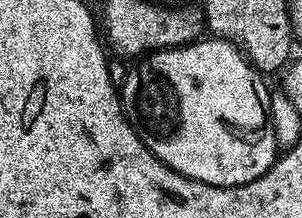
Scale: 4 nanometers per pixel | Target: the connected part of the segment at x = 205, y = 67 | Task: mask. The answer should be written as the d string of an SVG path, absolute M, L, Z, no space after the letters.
M201 38L192 41L191 44L183 44L180 48L161 48L159 52L151 53L137 64L140 65L129 71L122 87L119 89L120 102L124 106L126 118L132 123L132 129L140 135L140 141L166 166L170 166L175 172L191 180L206 182L210 186L218 186L219 188L233 188L239 184L254 182L254 178L266 174L266 170L271 168L272 163L278 159L274 126L270 122L270 114L268 113L270 88L264 85L265 77L248 63L247 56L231 40Z

